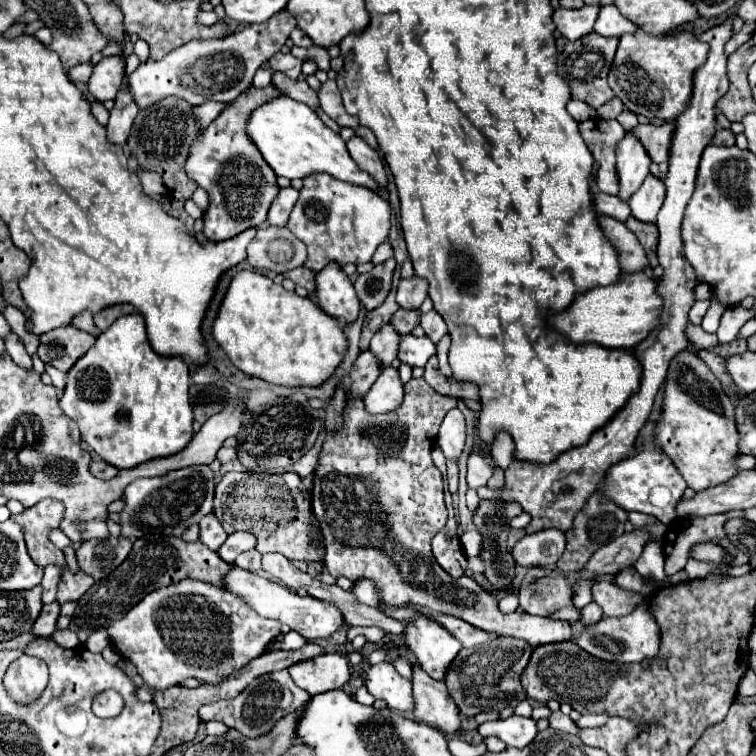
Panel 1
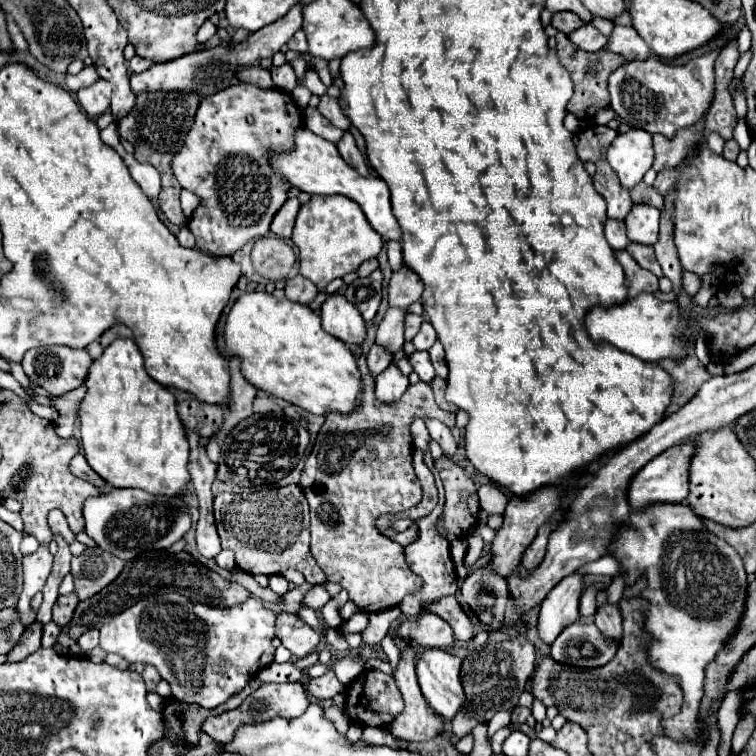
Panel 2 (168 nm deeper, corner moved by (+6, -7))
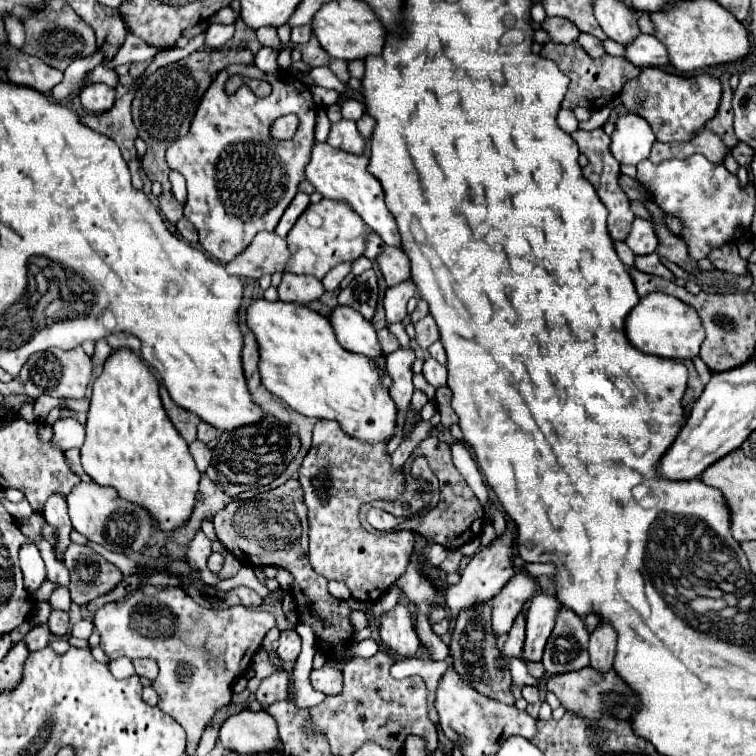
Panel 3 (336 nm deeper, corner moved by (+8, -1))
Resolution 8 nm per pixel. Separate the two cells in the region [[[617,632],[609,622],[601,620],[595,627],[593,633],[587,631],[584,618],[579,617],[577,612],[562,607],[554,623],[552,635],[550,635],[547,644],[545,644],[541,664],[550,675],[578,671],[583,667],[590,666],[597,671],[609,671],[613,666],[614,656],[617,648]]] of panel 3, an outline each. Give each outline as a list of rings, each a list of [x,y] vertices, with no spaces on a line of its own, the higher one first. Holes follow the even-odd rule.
[[[562,607],[540,659],[547,673],[555,675],[590,666],[590,636],[584,618],[579,617],[577,612]]]
[[[601,620],[591,633],[588,650],[590,667],[594,670],[605,672],[613,666],[617,648],[616,635],[617,632],[605,620]]]

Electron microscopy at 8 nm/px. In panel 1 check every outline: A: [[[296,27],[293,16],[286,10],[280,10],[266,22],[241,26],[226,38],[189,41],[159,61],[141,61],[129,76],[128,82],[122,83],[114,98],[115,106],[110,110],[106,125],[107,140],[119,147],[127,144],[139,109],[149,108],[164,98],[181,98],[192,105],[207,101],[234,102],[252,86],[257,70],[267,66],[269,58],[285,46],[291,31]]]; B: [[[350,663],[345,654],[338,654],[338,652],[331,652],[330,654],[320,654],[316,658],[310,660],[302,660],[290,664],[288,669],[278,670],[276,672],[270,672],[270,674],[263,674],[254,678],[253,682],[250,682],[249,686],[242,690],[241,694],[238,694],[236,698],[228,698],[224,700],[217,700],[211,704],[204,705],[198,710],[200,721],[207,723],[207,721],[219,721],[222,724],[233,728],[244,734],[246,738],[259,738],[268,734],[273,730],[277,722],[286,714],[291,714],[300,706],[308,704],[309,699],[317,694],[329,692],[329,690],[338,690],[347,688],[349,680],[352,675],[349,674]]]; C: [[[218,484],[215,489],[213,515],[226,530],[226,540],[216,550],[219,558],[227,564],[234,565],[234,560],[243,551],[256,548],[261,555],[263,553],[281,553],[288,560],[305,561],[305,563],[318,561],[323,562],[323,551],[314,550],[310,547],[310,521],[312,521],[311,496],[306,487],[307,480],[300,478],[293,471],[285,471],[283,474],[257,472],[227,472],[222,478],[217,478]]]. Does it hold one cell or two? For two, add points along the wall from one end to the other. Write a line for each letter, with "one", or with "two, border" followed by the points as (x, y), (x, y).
A: two, border (127, 82), (128, 92), (139, 108)
B: two, border (288, 669), (290, 677), (311, 696)
C: two, border (227, 536), (233, 531), (250, 530), (256, 537), (255, 547)

